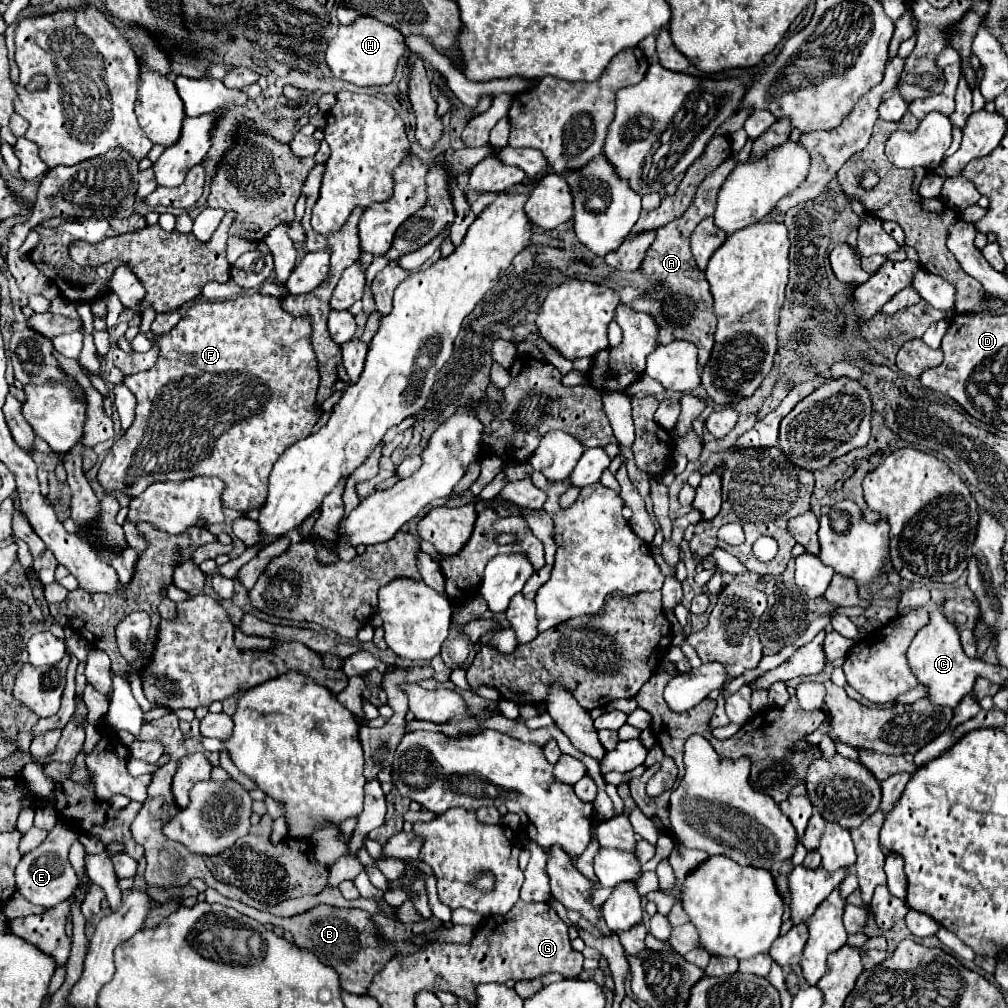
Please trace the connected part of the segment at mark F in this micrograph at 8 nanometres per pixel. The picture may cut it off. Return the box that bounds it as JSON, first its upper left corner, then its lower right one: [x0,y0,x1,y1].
[98,294,320,512]

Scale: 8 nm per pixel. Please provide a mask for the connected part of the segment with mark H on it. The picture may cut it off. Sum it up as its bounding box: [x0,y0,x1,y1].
[326,16,406,86]

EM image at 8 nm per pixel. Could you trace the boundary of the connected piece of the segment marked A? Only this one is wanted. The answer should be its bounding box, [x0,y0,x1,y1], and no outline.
[630,156,736,368]

